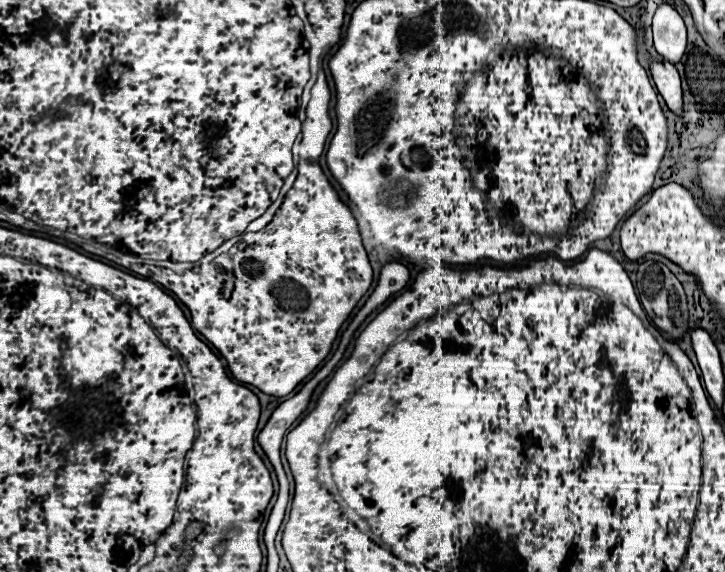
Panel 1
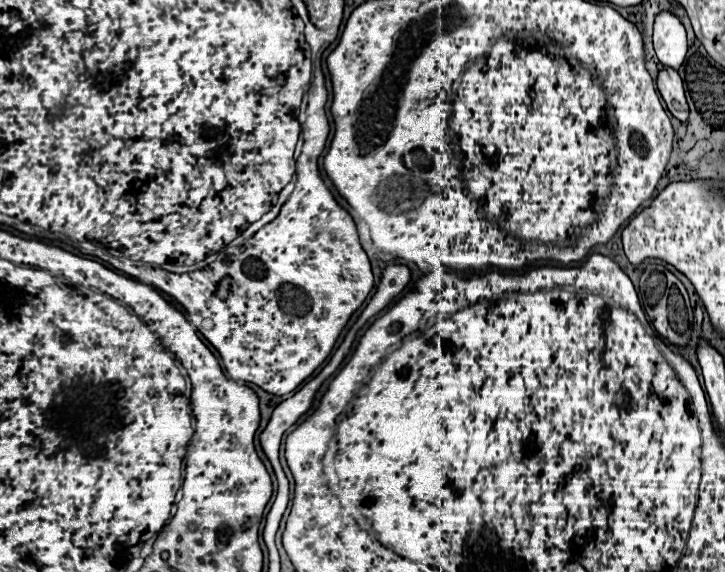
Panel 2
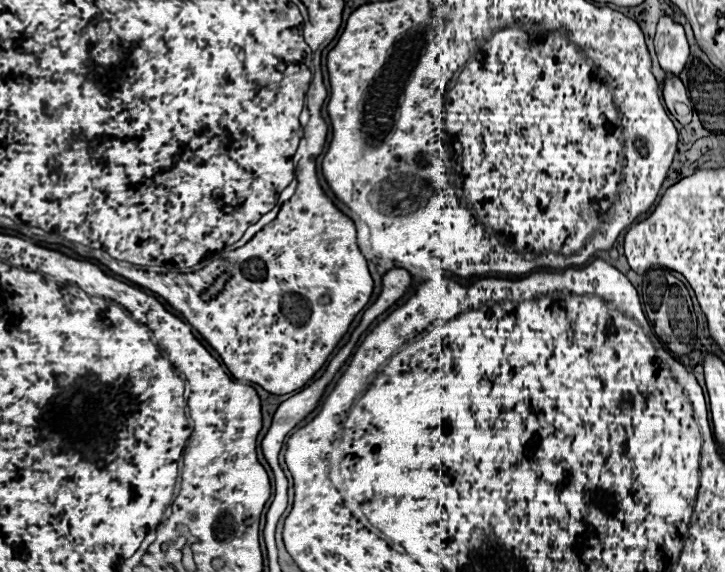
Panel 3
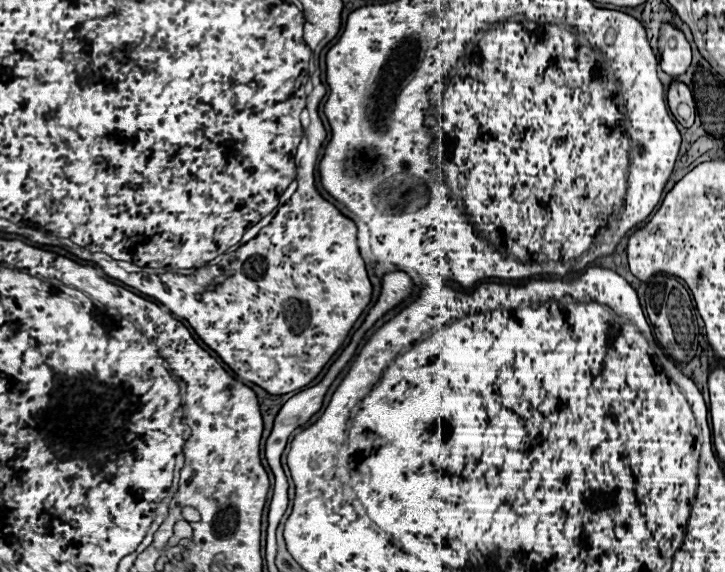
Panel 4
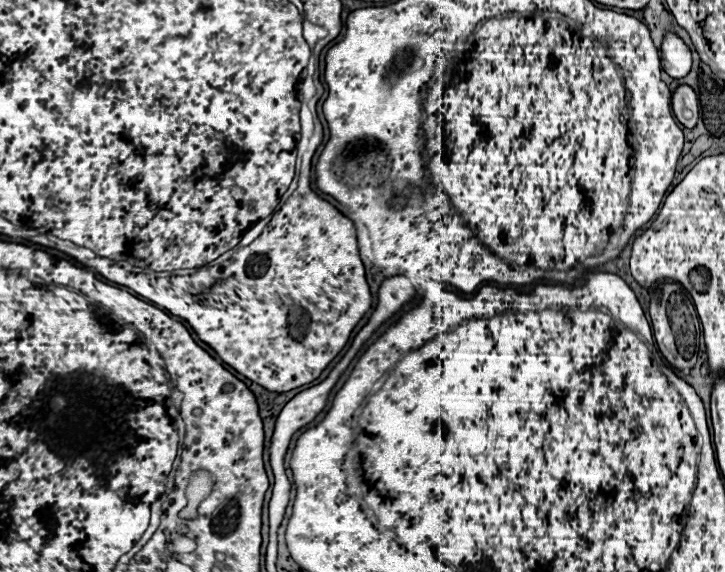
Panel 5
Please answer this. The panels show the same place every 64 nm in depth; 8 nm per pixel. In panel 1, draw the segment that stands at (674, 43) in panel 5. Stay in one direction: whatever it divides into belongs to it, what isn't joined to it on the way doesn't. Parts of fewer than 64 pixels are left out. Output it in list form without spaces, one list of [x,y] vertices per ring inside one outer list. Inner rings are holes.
[[[662,4],[652,22],[654,30],[654,48],[664,62],[678,64],[686,52],[686,26],[682,16],[672,6]]]

